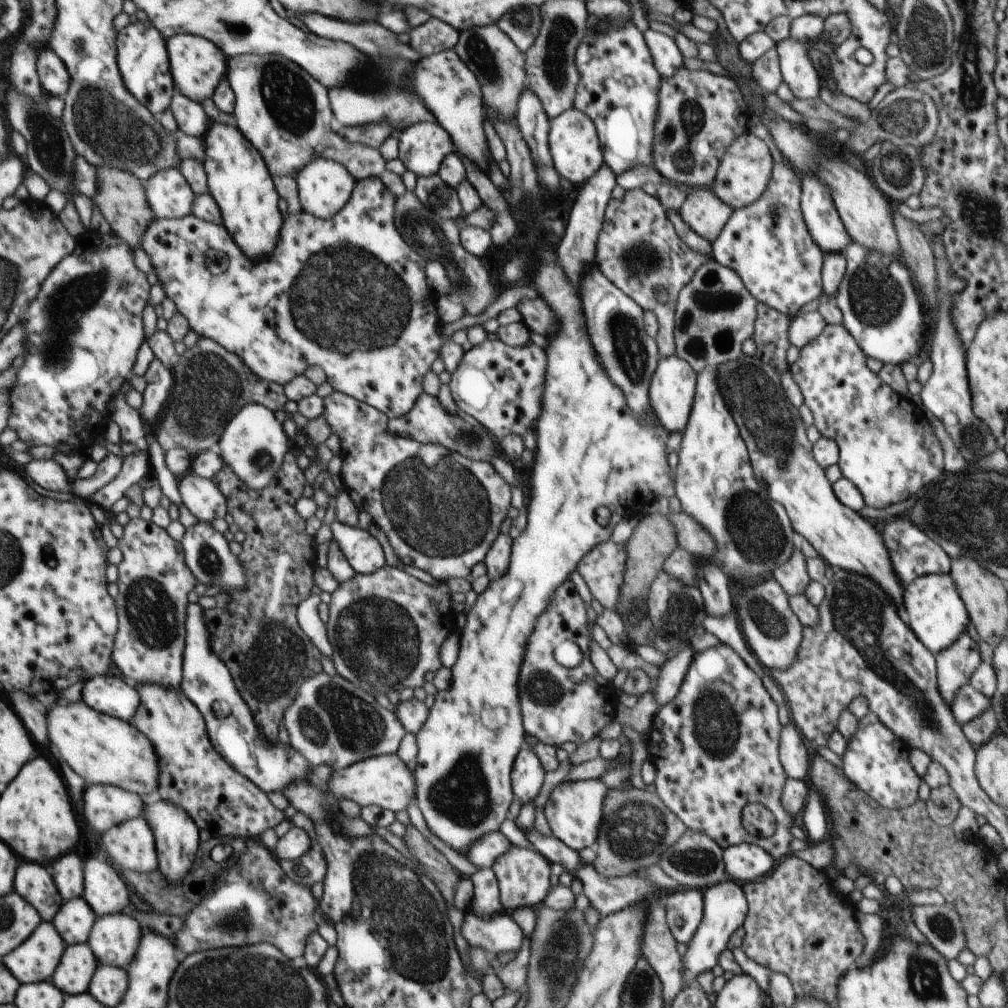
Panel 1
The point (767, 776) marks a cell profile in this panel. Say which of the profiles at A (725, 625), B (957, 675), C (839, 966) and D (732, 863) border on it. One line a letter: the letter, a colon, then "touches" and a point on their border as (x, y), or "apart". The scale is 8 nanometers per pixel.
A: touches (743, 660)
B: apart
C: touches (783, 858)
D: touches (757, 845)

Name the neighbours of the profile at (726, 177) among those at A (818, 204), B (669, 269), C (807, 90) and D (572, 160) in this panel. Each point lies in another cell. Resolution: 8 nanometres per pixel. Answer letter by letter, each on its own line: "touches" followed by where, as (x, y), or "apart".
A: apart
B: apart
C: apart
D: apart

